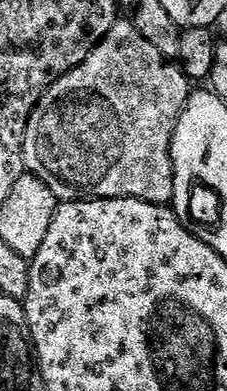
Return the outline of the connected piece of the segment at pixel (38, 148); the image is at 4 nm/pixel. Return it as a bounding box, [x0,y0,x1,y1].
[24,20,190,206]

